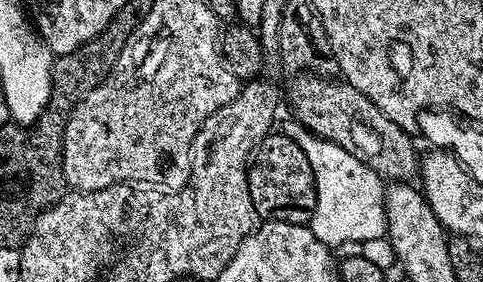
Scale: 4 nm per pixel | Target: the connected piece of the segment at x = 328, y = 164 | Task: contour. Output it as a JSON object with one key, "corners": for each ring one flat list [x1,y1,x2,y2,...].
{"corners":[[295,123,289,136,305,151,311,169,315,172,317,207,309,222,313,235,329,247,355,245,358,241,375,241,386,238,387,212,383,202,384,178,378,177,357,155,349,155,338,140,320,137,305,126]]}

